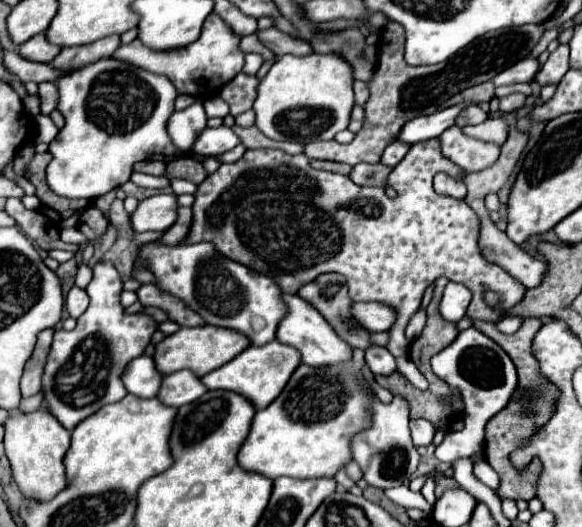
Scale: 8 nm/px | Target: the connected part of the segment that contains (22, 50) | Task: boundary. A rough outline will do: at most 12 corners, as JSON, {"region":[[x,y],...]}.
{"region":[[39,33],[19,45],[27,61],[49,63],[61,47],[51,47]]}

